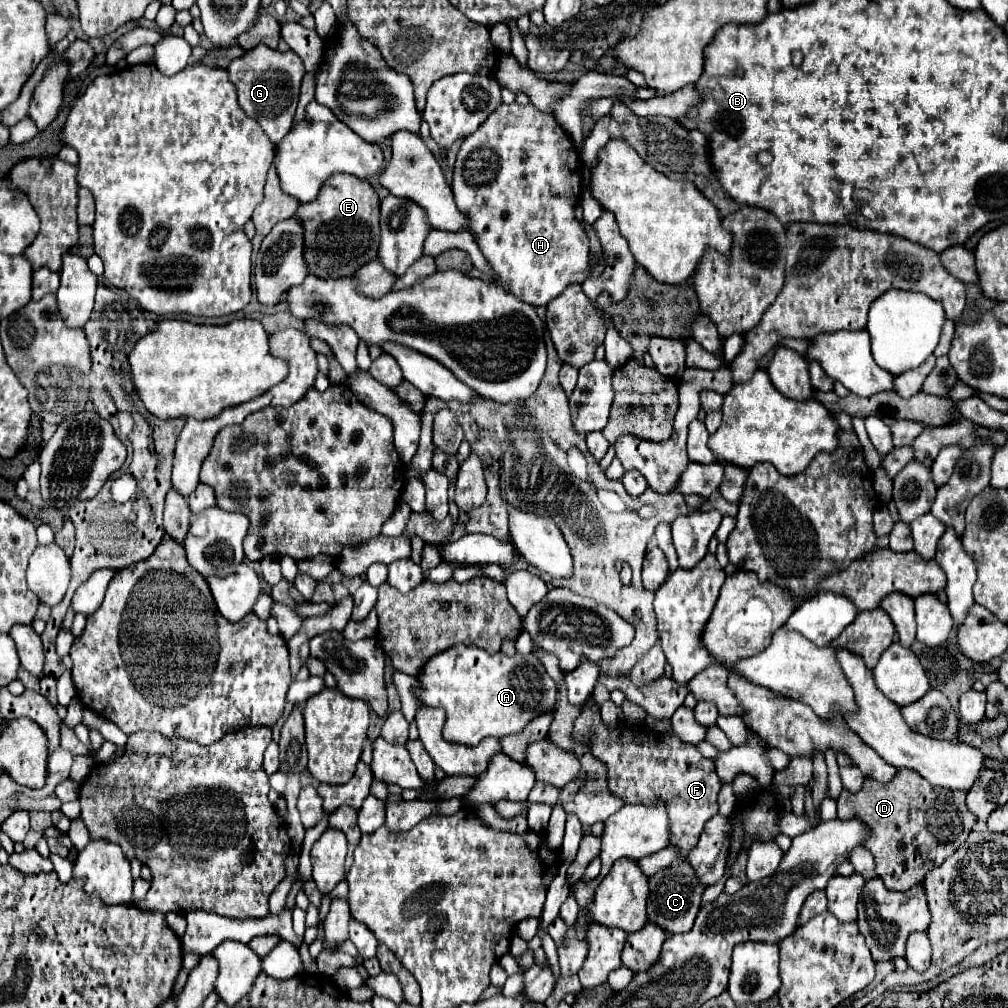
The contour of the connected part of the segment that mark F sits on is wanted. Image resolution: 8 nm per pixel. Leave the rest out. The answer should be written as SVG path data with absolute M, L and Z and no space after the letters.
M585 708L575 720L573 736L585 742L585 736L593 734L593 754L607 764L609 790L621 796L629 804L649 804L655 798L663 798L669 808L671 844L685 856L699 840L703 826L717 814L717 792L721 780L715 772L713 760L699 754L693 744L681 742L675 734L649 732L643 724L621 724L613 730L601 722L599 708Z

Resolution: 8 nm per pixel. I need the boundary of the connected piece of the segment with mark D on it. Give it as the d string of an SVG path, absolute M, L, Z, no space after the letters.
M899 770L897 776L887 784L867 778L863 788L855 794L843 790L837 798L837 814L839 818L861 816L861 820L869 824L873 836L869 838L867 850L871 850L875 856L877 876L881 876L885 886L891 890L907 890L923 882L925 872L933 866L939 866L945 858L949 858L967 840L973 824L977 822L975 816L965 806L965 792L959 790L953 792L953 790L931 786L923 776L917 776L917 772L913 770Z

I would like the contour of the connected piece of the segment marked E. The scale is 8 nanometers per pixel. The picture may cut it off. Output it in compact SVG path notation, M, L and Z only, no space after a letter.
M335 174L325 182L317 200L313 200L309 204L301 204L295 216L301 218L303 226L305 226L305 262L307 262L309 274L315 274L319 278L353 276L357 272L357 268L361 268L365 262L369 262L371 258L377 256L379 198L367 180L359 180L349 174Z

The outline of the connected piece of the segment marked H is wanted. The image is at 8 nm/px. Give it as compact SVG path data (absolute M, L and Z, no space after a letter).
M501 104L475 134L463 140L451 188L457 208L465 212L475 242L495 274L497 286L519 300L531 306L545 306L549 300L561 296L569 284L581 284L591 276L589 236L585 232L585 222L575 216L583 196L581 160L573 140L553 116L539 112L533 104Z

